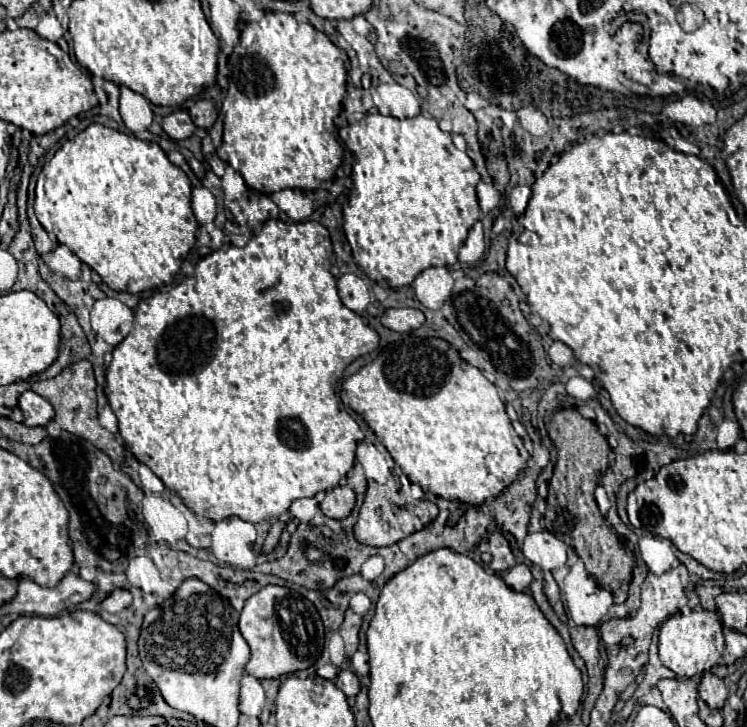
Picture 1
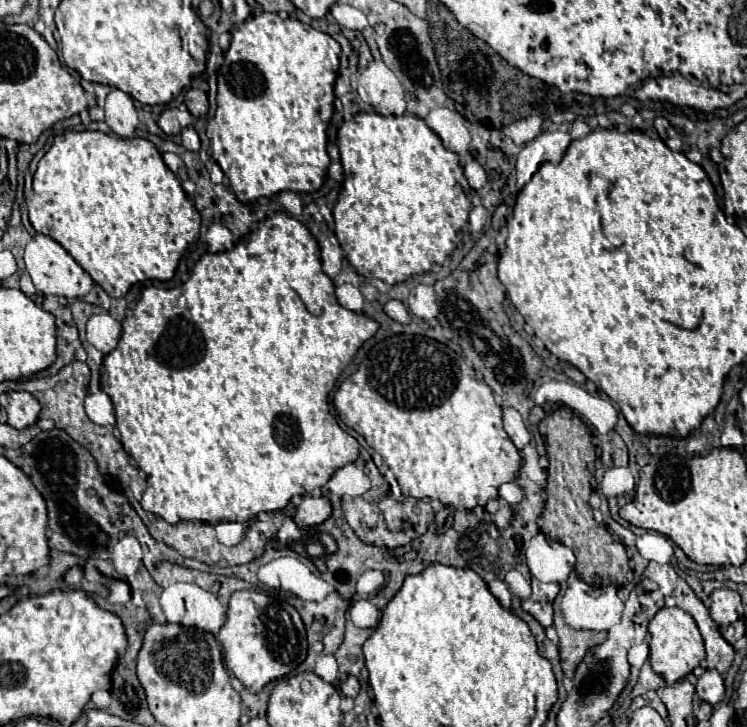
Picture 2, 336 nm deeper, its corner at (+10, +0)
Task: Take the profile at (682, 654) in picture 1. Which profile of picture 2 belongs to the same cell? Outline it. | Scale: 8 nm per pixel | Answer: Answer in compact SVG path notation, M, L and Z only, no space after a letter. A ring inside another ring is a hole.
M662 608L648 624L650 634L650 664L656 674L660 674L668 684L674 684L688 676L706 656L704 640L690 614L680 608Z

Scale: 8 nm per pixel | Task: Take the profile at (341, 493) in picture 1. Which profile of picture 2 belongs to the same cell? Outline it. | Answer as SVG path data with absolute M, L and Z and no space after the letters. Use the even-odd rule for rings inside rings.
M302 496L302 502L294 514L294 522L298 528L304 530L304 528L312 528L312 526L322 524L326 518L330 518L330 514L332 514L332 506L330 506L328 498Z

